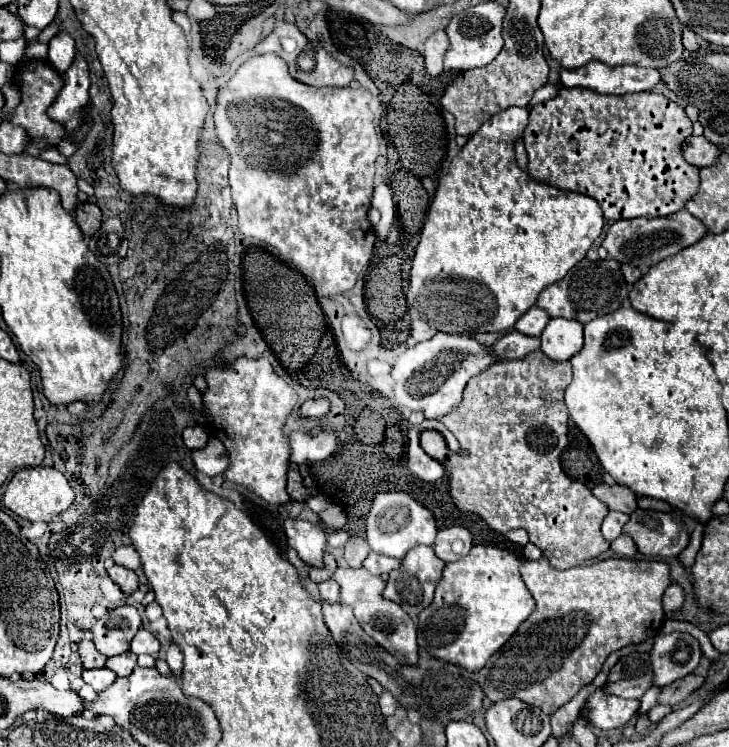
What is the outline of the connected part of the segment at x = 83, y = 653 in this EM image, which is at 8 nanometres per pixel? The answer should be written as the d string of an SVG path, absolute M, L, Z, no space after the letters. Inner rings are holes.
M84 639L82 643L80 643L80 649L78 649L78 653L80 653L80 659L82 659L82 665L84 665L84 669L96 669L96 667L104 667L106 665L106 655L102 655L96 647L94 647L94 643L90 641L90 639Z

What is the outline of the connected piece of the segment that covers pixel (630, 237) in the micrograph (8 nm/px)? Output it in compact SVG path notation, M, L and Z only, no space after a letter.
M678 211L676 215L658 217L658 219L638 217L638 219L628 219L628 221L616 221L608 229L608 233L602 241L602 247L618 263L628 263L628 265L634 265L640 269L650 269L652 265L660 263L662 259L676 255L684 247L690 247L692 243L702 239L706 233L708 233L706 225L698 217L690 215L688 211Z

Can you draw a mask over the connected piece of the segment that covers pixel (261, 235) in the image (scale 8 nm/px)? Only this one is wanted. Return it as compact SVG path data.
M274 53L256 55L256 57L250 57L248 61L244 61L238 67L238 71L234 73L234 77L228 81L228 85L218 93L218 109L214 113L214 123L216 123L218 141L232 157L230 187L232 187L232 199L236 199L234 205L238 211L240 233L246 237L258 239L264 245L264 249L268 249L272 255L276 255L280 261L284 261L288 267L302 273L314 285L316 293L322 297L328 297L328 299L342 295L356 285L360 271L372 259L370 253L374 251L374 243L376 243L374 229L370 227L370 223L366 219L366 213L370 209L372 191L374 191L374 161L378 157L378 135L376 135L376 127L374 127L374 115L368 105L370 99L372 99L372 95L362 87L352 87L352 85L348 85L348 87L312 87L312 85L300 83L300 81L292 79L286 61Z

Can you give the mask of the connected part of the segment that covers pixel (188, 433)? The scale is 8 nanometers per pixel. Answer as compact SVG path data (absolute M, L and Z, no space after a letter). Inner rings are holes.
M196 425L196 427L186 427L184 433L182 433L182 437L184 437L184 445L186 445L188 449L198 451L198 449L202 449L202 447L206 445L206 441L208 441L208 431L206 431L204 427L200 427L200 425Z

